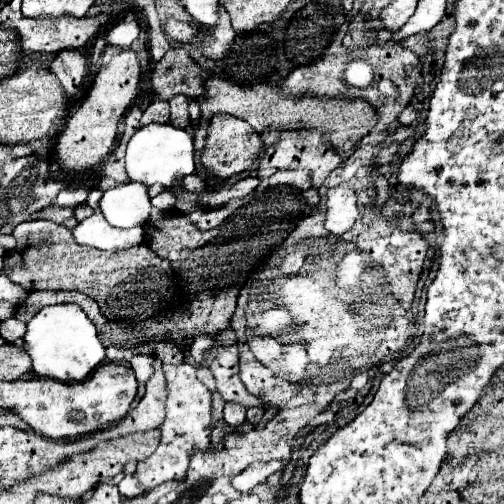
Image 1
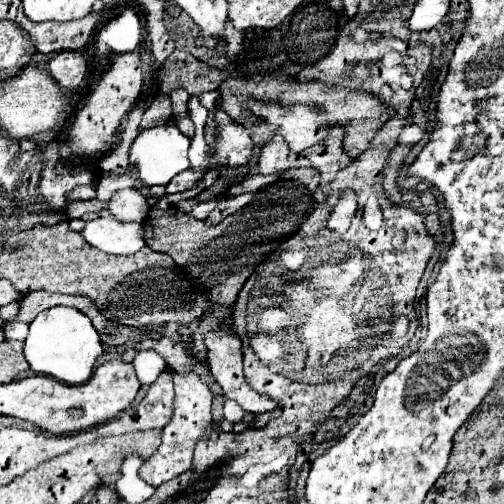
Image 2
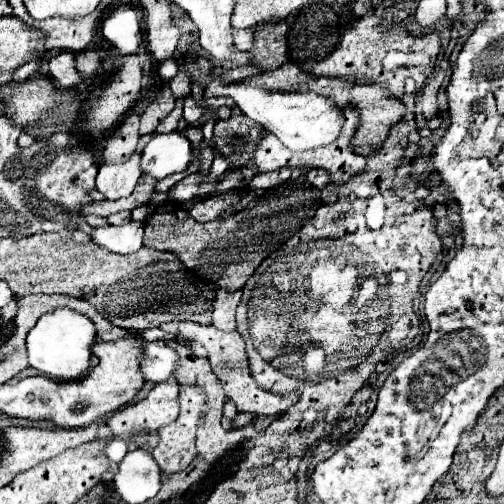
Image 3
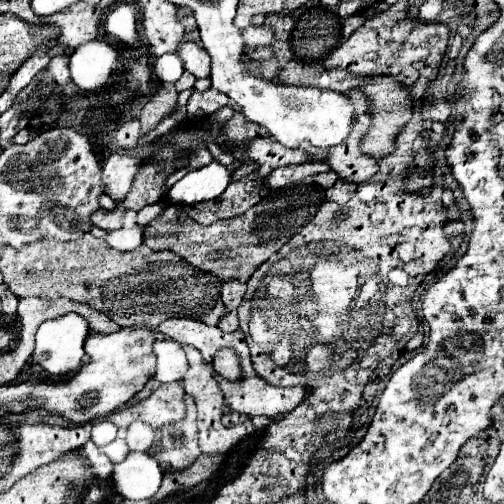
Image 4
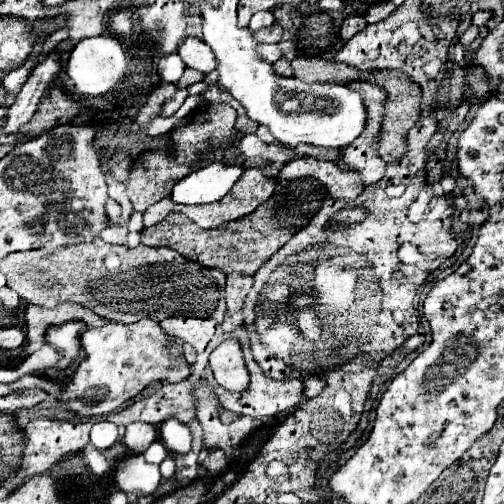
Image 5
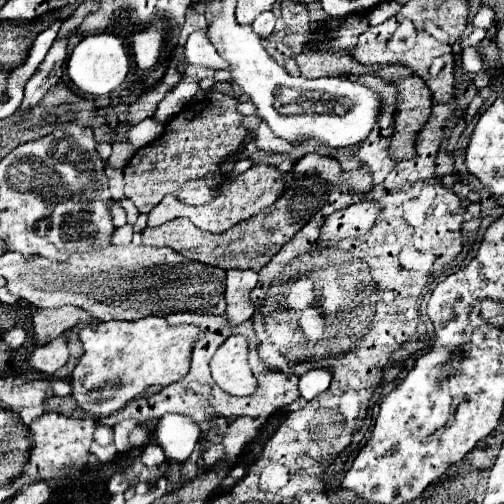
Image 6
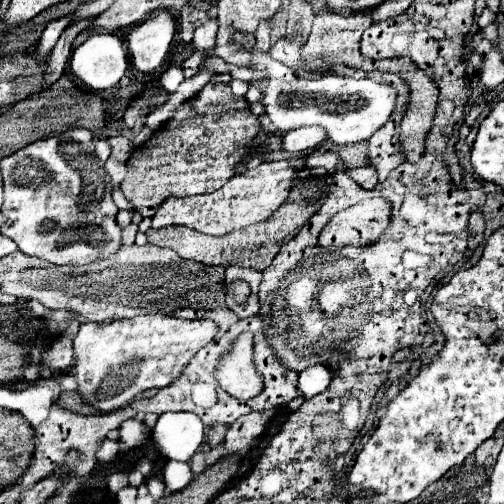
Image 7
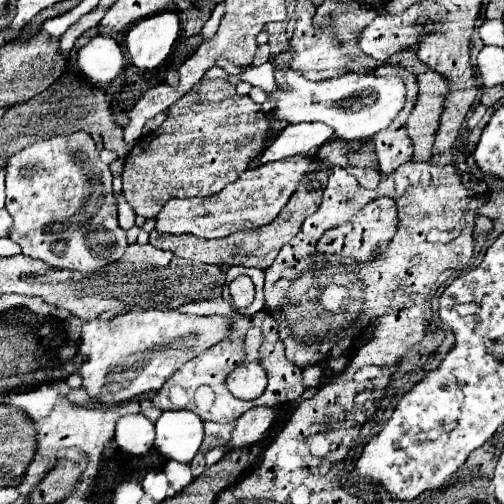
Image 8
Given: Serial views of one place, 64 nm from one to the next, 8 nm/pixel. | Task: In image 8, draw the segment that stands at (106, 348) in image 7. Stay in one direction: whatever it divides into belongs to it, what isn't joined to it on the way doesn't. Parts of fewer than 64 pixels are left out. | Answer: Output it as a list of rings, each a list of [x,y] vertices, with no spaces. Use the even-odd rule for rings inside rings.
[[[144,310],[144,312],[128,312],[118,314],[112,320],[92,320],[82,326],[78,354],[82,356],[82,364],[78,374],[82,376],[82,388],[98,402],[106,406],[122,404],[132,400],[138,394],[160,390],[164,382],[174,376],[174,372],[204,352],[206,348],[214,346],[216,342],[228,336],[228,320],[222,316],[188,316],[180,314],[178,310]]]

